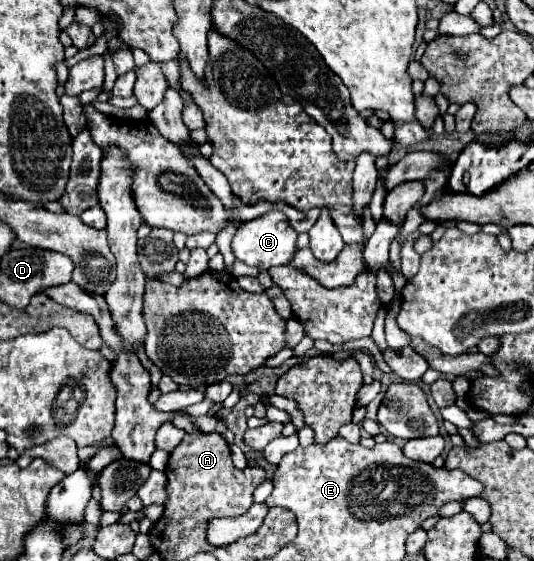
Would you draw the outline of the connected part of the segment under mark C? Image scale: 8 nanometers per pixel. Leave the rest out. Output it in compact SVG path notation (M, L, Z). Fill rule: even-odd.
M270 210L268 214L262 214L260 218L254 218L246 222L242 228L238 228L232 240L232 252L238 260L246 262L248 266L256 266L258 270L268 270L272 266L286 266L292 262L296 254L296 238L298 234L290 226L286 214L280 214L280 210Z

